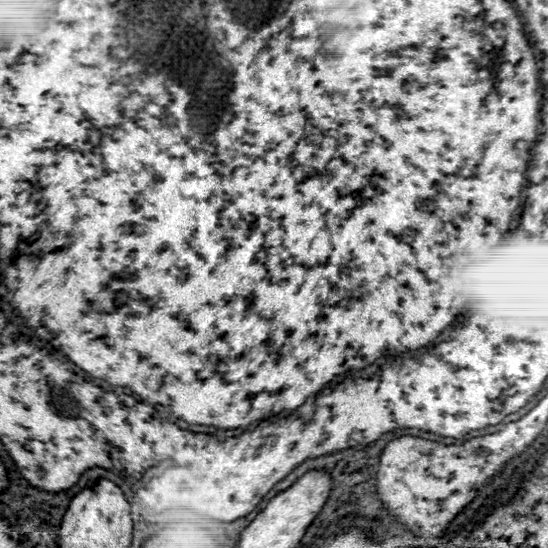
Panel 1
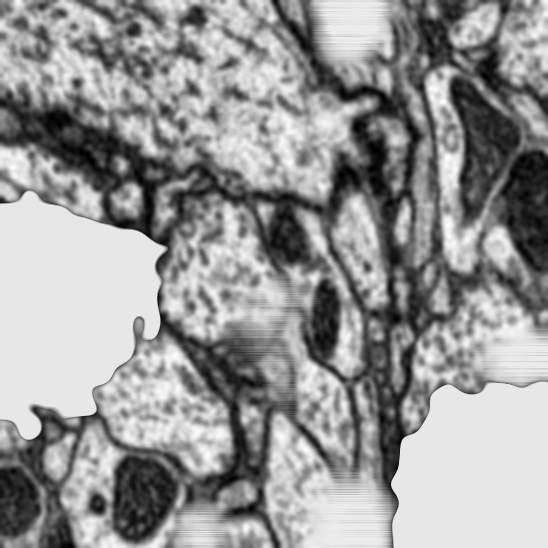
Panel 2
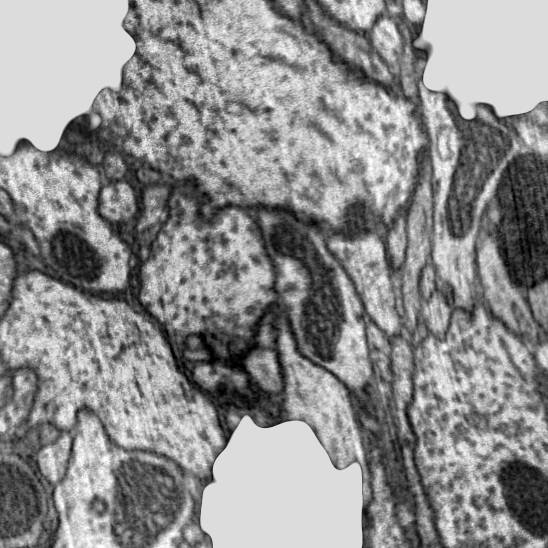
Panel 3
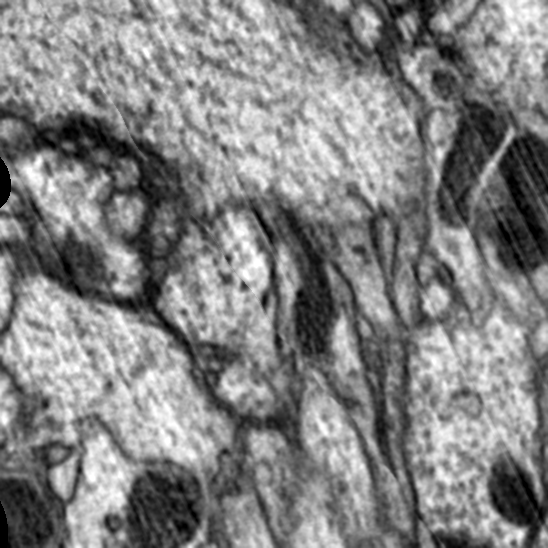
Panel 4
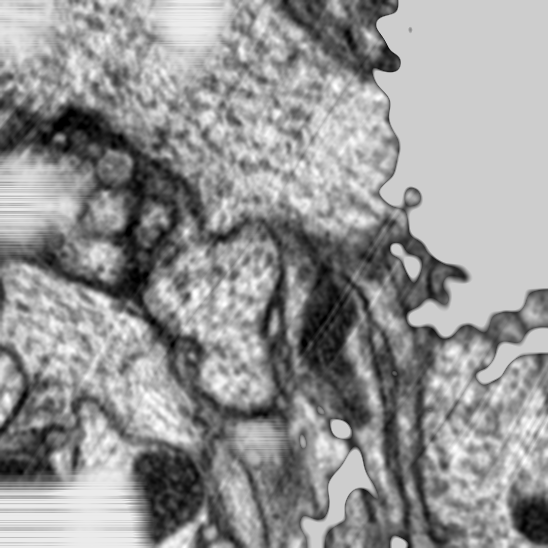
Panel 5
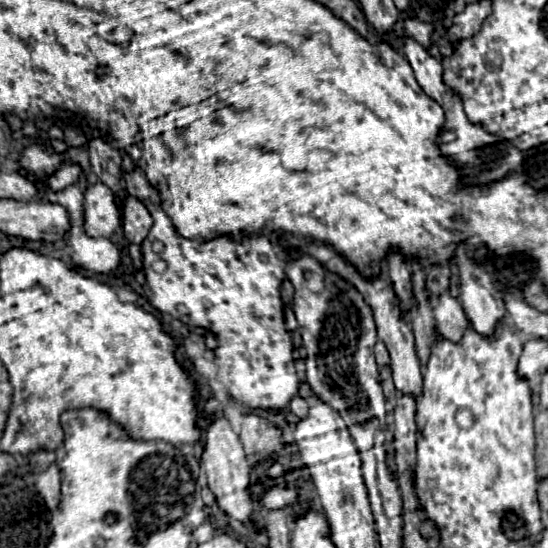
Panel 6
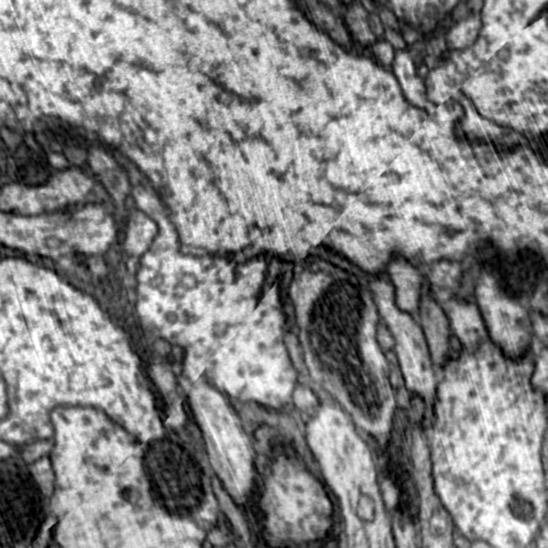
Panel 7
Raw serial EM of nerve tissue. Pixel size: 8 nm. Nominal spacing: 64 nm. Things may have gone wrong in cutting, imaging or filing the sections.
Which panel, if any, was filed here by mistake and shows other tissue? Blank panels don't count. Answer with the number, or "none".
1

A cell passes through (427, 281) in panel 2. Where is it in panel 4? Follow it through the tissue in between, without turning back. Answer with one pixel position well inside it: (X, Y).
(427, 266)

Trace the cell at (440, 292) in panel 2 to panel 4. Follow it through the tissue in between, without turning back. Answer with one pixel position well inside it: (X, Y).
(435, 300)

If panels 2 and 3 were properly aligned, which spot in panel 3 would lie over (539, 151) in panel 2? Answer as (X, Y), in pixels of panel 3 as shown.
(527, 155)

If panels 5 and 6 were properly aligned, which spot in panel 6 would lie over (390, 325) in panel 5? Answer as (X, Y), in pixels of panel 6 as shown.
(392, 332)

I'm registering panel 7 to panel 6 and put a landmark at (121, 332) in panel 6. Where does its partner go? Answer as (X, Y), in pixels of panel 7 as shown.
(105, 346)

